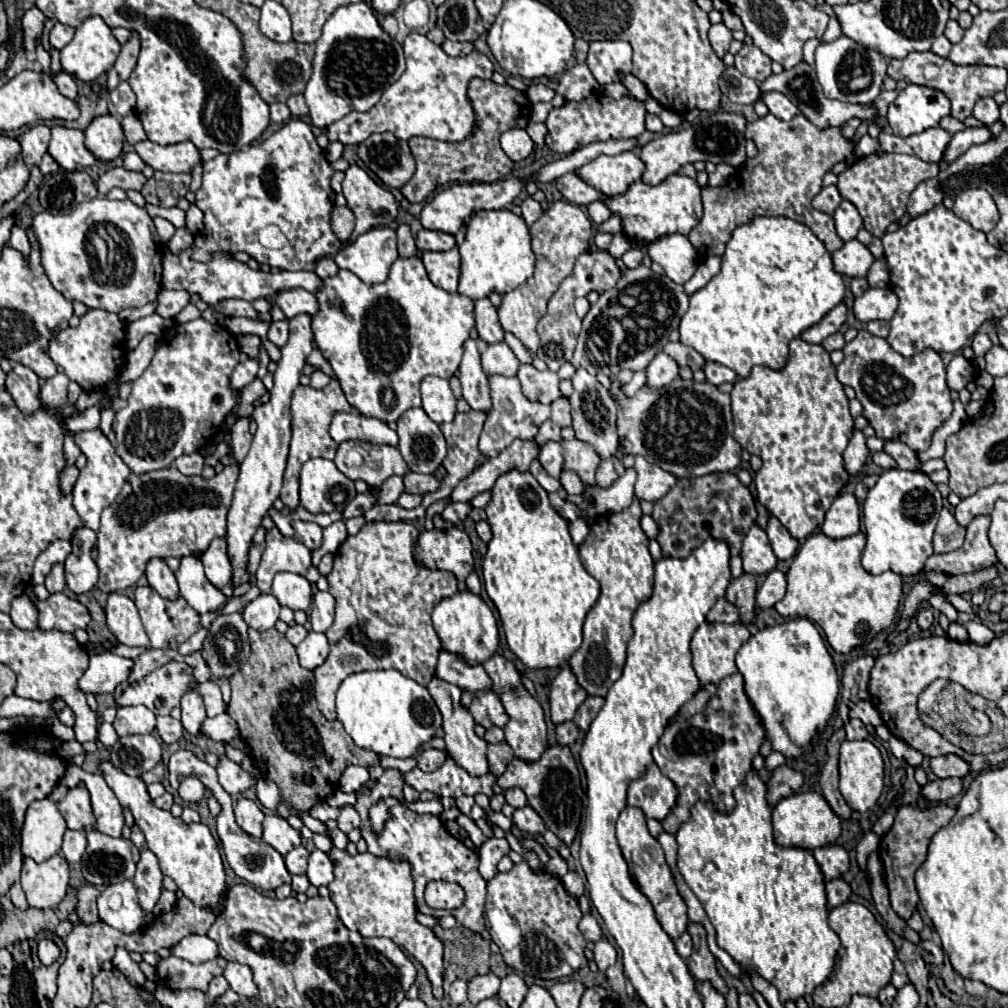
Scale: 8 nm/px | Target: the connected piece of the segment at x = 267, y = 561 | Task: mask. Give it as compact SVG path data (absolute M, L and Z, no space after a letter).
M277 528L267 530L265 544L267 546L256 571L256 584L261 588L262 594L271 593L271 590L265 590L265 586L271 586L274 575L281 570L303 574L303 576L307 574L307 568L311 564L309 548L295 542L293 538L281 536Z

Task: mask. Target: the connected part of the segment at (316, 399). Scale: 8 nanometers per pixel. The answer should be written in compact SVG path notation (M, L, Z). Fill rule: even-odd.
M333 378L331 384L327 384L323 390L313 390L311 386L299 385L291 398L291 428L293 428L293 438L291 438L291 448L289 448L289 460L287 460L287 474L284 474L283 490L281 490L281 500L283 504L295 512L299 506L299 468L301 460L309 458L335 458L337 444L329 436L329 422L333 418L333 412L351 412L353 406L345 400L345 394L339 386L339 382Z

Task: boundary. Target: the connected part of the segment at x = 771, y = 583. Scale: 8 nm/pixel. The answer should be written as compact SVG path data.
M779 570L769 572L767 578L765 578L765 582L757 590L757 596L755 596L755 612L759 614L759 612L763 612L767 608L773 608L785 596L785 590L787 590L785 574L779 572Z

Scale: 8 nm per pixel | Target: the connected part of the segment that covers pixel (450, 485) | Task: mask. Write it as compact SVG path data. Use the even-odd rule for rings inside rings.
M471 410L467 414L457 414L453 422L439 426L441 432L443 432L443 436L445 436L445 440L447 440L447 448L449 448L447 458L443 460L443 468L447 470L447 476L443 478L439 490L435 490L429 496L423 496L423 506L425 508L429 508L433 502L437 502L441 498L447 498L451 494L451 490L457 486L459 480L463 480L465 476L469 476L477 466L481 466L485 462L485 456L477 448L477 440L479 440L481 428L485 424L485 418L487 418L487 412L483 412L483 410Z

